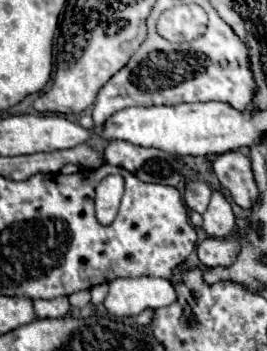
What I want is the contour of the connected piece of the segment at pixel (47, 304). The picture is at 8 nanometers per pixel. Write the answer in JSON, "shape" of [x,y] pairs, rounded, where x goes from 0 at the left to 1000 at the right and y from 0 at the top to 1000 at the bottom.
{"shape":[[[202,846],[202,852],[135,852],[127,858],[127,886],[135,903],[165,909],[165,903],[240,903],[262,886],[262,863],[255,846]]]}

